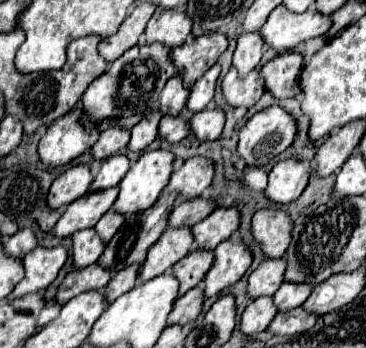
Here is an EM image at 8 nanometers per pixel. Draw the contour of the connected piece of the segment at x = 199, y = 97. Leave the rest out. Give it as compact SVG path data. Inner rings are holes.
M213 65L189 91L189 99L187 99L187 109L191 113L199 113L203 111L211 99L213 99L213 93L215 93L215 83L217 83L217 77L219 77L219 71L221 67L219 65Z

